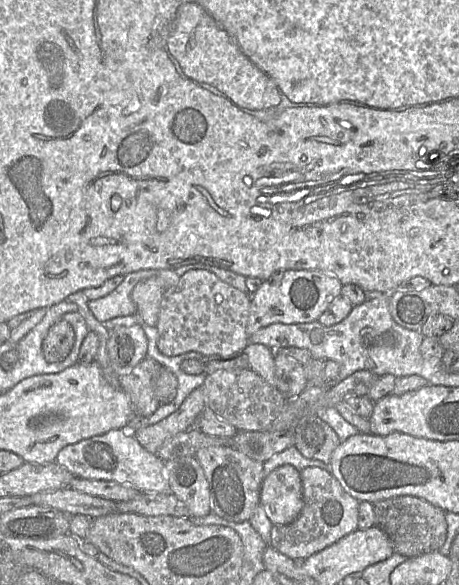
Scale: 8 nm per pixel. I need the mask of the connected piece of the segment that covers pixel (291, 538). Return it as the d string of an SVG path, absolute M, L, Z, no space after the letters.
M306 467L300 471L304 506L290 524L273 525L270 546L294 559L304 560L358 529L359 503L328 471Z

